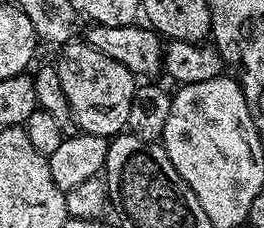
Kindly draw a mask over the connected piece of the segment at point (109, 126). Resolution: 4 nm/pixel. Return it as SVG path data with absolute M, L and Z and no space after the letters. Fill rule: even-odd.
M71 41L61 44L59 51L62 52L59 53L58 59L56 58L56 66L60 89L64 89L64 97L68 101L70 112L79 132L107 137L125 132L127 130L128 109L132 109L132 97L136 86L135 74L122 65L120 61L114 61L105 56L104 53L90 47L85 41Z

